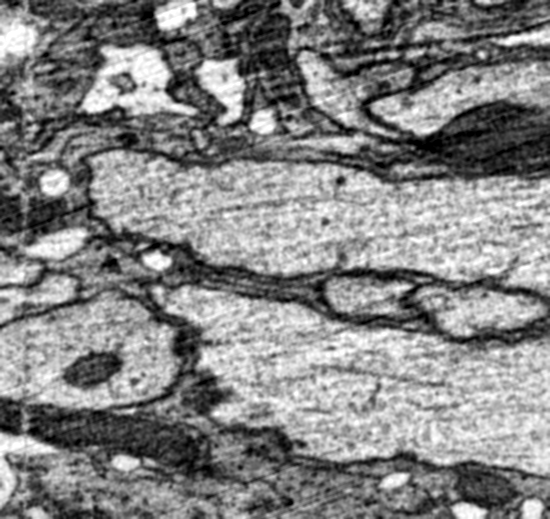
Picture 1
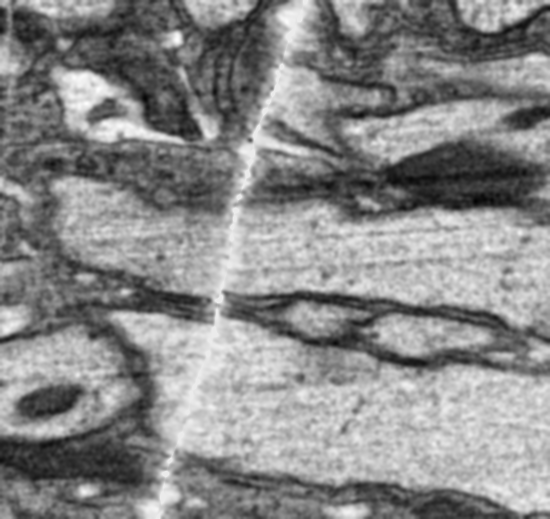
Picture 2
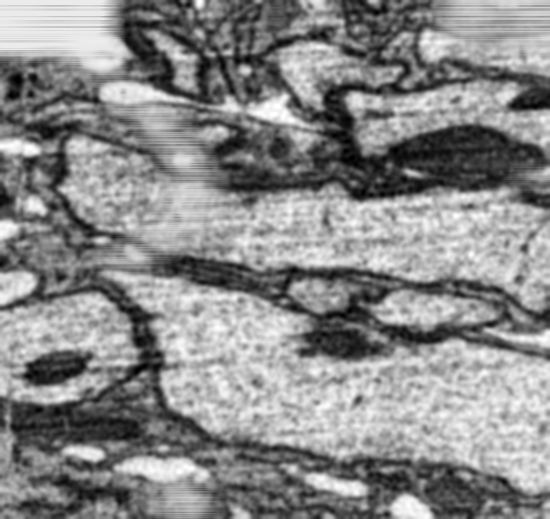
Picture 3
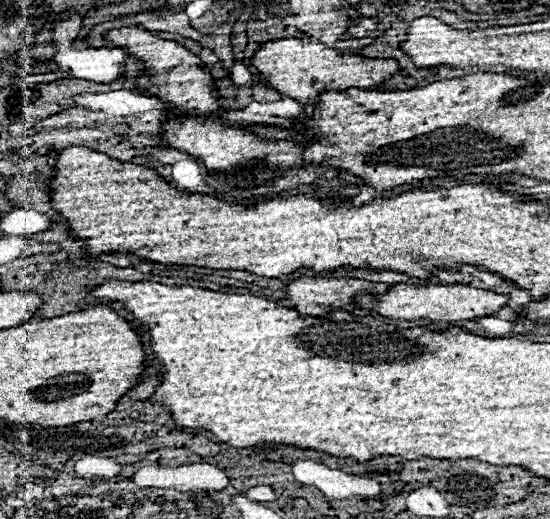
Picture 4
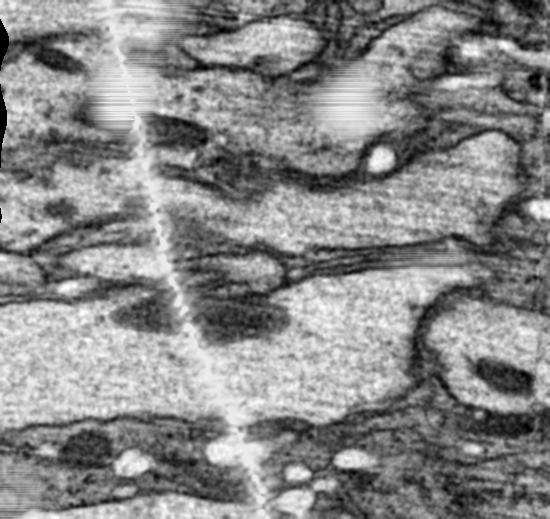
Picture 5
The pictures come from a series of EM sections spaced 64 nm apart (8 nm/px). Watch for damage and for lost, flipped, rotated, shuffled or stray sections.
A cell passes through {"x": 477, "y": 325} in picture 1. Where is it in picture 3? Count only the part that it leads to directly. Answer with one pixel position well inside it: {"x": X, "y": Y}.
{"x": 420, "y": 313}

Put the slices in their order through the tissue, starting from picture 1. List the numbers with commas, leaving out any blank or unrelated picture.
1, 2, 3, 4, 5

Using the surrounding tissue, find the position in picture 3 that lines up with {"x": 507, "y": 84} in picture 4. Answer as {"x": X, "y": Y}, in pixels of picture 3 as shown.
{"x": 508, "y": 93}

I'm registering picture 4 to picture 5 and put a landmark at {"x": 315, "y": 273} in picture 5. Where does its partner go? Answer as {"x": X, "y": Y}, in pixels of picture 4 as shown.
{"x": 249, "y": 293}

